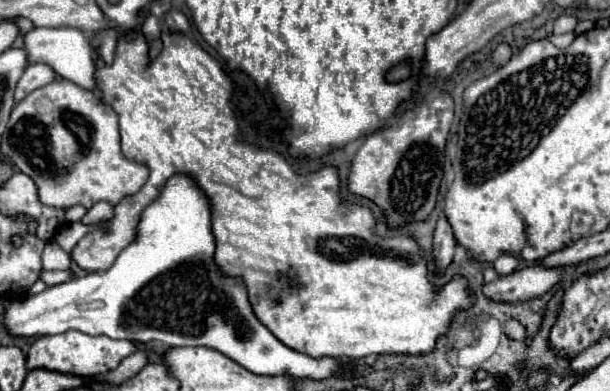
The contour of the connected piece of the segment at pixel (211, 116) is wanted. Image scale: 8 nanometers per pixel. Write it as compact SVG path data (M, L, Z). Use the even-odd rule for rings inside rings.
M129 33L129 37L121 35L119 37L119 45L115 51L115 61L113 65L105 65L103 61L97 61L97 89L101 91L101 99L109 105L113 105L115 113L119 115L119 129L121 129L121 149L123 153L131 159L131 161L141 161L149 167L149 179L147 183L141 187L141 193L137 193L135 197L127 197L125 201L121 201L121 205L115 207L115 217L113 221L107 221L109 225L109 233L103 231L93 231L89 235L85 235L73 249L71 249L71 261L75 261L81 269L85 271L105 271L109 269L109 265L113 265L113 261L117 259L117 255L121 253L121 249L125 249L125 245L129 245L129 241L133 241L133 229L137 227L137 217L141 215L141 209L145 209L145 205L149 205L149 201L153 201L153 197L157 197L157 193L161 191L161 185L165 185L165 181L173 175L173 173L189 173L195 177L195 181L201 185L201 189L207 193L207 197L211 199L211 207L213 207L213 233L217 237L217 265L221 265L221 269L225 269L225 273L233 273L233 277L243 277L245 287L249 289L249 301L253 305L253 311L257 313L257 319L271 331L277 333L277 339L281 343L285 343L287 347L305 353L309 357L347 357L347 359L363 359L367 355L383 355L383 353L395 353L395 355L425 355L431 353L435 349L435 343L439 337L443 337L449 331L451 321L455 319L457 311L465 311L471 309L475 303L475 293L469 289L469 283L463 275L455 275L449 283L445 283L443 287L433 287L429 277L427 277L427 261L421 253L421 247L417 245L417 241L411 235L399 235L399 237L381 237L377 235L375 227L377 227L377 217L373 215L369 205L361 205L361 203L347 203L341 199L341 185L339 185L339 175L337 175L337 167L331 165L323 165L319 171L307 173L307 175L299 175L291 163L279 155L273 149L261 149L255 147L251 143L239 143L241 139L241 131L239 131L239 119L237 113L233 109L233 79L225 73L223 65L219 61L215 61L207 51L203 51L199 45L195 45L189 37L179 35L179 33L163 33L163 51L159 53L159 57L155 61L149 61L149 45L143 39L141 33Z

